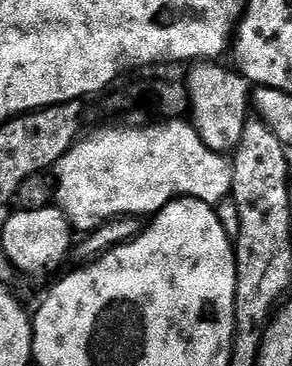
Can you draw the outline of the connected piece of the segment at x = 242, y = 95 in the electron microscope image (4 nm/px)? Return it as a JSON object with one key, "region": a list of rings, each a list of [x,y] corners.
{"region":[[[198,61],[184,78],[188,96],[188,119],[208,149],[219,153],[233,152],[242,139],[248,112],[252,107],[252,85],[237,70],[221,67],[218,61]]]}

